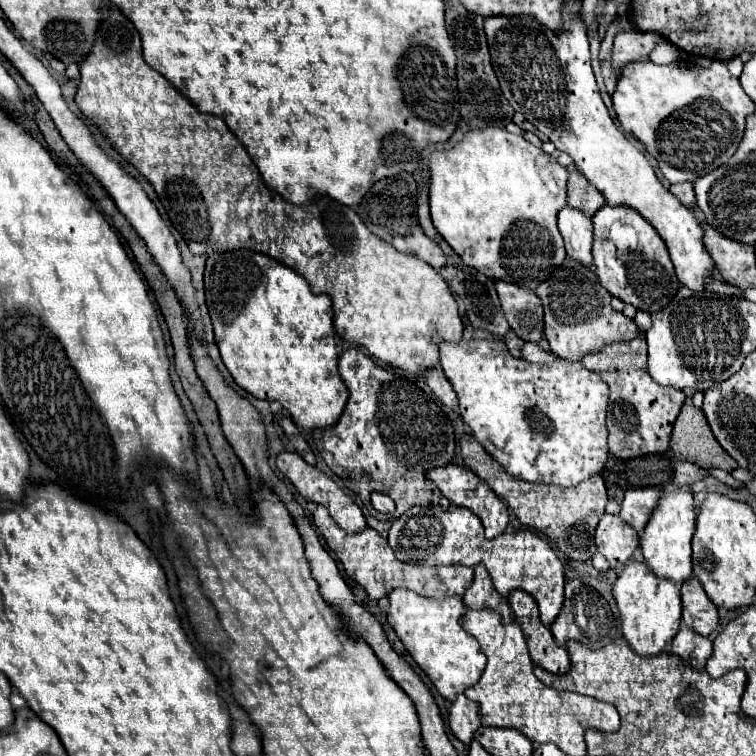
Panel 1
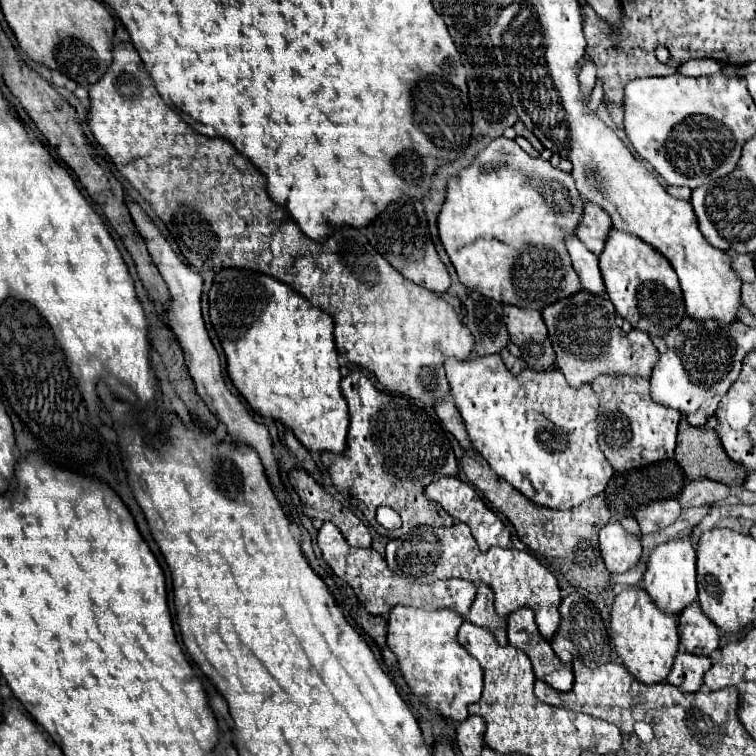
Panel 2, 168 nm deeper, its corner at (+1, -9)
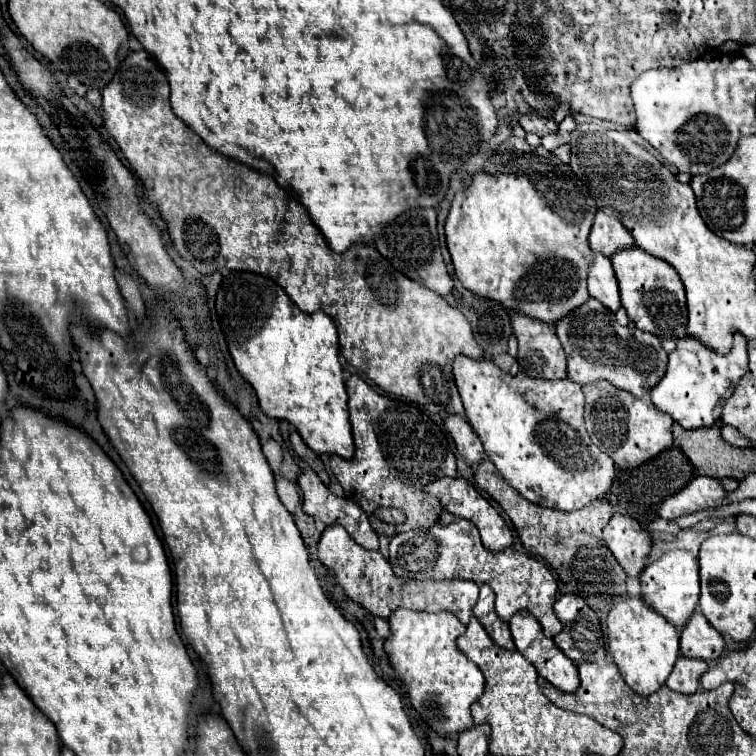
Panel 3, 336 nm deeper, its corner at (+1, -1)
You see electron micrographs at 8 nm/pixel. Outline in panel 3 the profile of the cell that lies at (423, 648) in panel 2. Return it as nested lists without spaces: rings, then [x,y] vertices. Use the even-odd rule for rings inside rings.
[[[398,607],[390,617],[390,635],[384,649],[398,677],[406,683],[410,701],[422,719],[440,735],[454,735],[472,727],[470,705],[484,693],[484,675],[474,661],[458,651],[456,639],[464,633],[464,625],[450,611],[410,611]]]

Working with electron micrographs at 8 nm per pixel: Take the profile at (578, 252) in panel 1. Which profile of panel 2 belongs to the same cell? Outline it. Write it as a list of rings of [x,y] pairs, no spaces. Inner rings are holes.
[[[576,235],[566,237],[566,247],[568,247],[568,253],[572,257],[572,265],[574,265],[578,277],[582,281],[582,289],[590,291],[592,295],[604,297],[606,287],[604,287],[604,279],[600,275],[598,257],[594,253],[590,253],[586,249],[586,245],[582,245]]]

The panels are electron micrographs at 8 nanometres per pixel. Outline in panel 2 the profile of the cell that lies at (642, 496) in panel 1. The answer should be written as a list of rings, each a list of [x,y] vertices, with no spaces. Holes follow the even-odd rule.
[[[664,499],[658,503],[650,503],[650,507],[640,507],[634,513],[634,519],[640,523],[642,535],[656,533],[668,525],[672,525],[680,517],[682,505],[678,499]]]

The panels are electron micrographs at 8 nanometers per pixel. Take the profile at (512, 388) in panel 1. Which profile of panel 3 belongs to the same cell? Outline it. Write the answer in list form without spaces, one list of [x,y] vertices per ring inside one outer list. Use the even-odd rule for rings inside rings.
[[[458,355],[452,367],[456,387],[460,391],[466,419],[480,437],[488,459],[496,465],[502,477],[528,501],[558,509],[558,511],[576,511],[586,503],[604,497],[614,479],[614,461],[602,453],[586,433],[584,427],[584,391],[578,383],[566,379],[534,379],[524,375],[510,375],[500,369],[494,361],[488,359],[470,359]]]

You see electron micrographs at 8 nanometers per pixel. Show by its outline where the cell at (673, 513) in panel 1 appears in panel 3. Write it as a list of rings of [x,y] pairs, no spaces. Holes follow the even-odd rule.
[[[672,549],[664,553],[660,559],[644,567],[640,575],[642,583],[642,599],[648,607],[658,611],[662,617],[666,617],[672,625],[682,627],[690,615],[694,613],[700,597],[700,579],[698,579],[698,559],[684,549]]]

